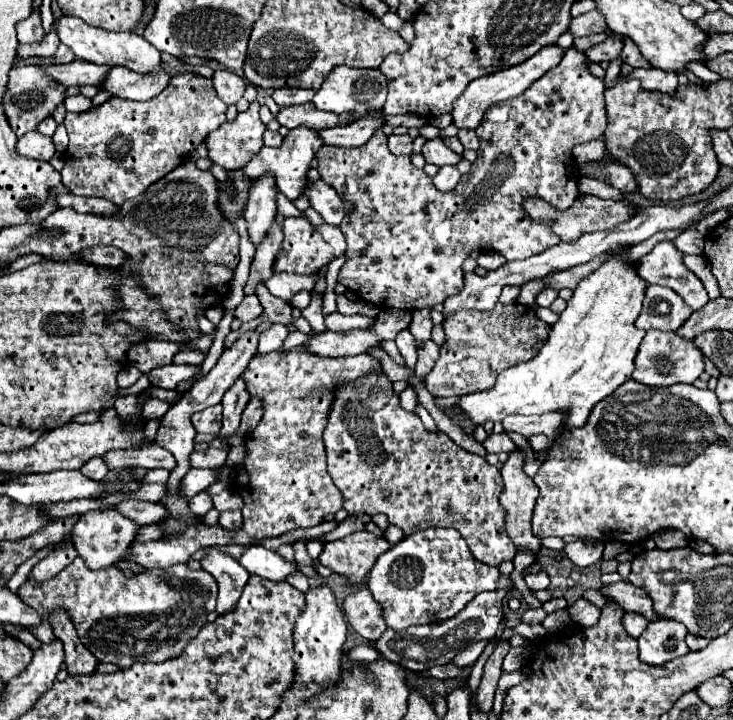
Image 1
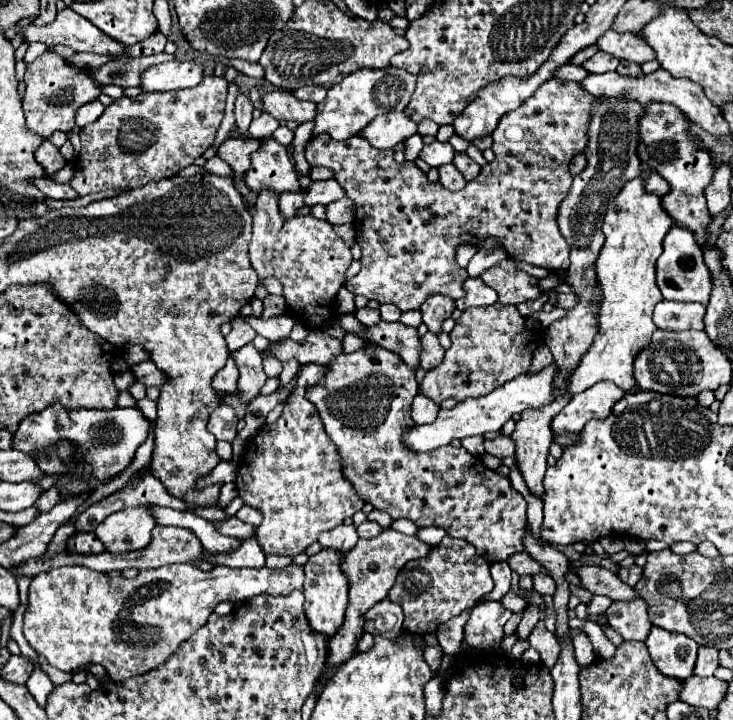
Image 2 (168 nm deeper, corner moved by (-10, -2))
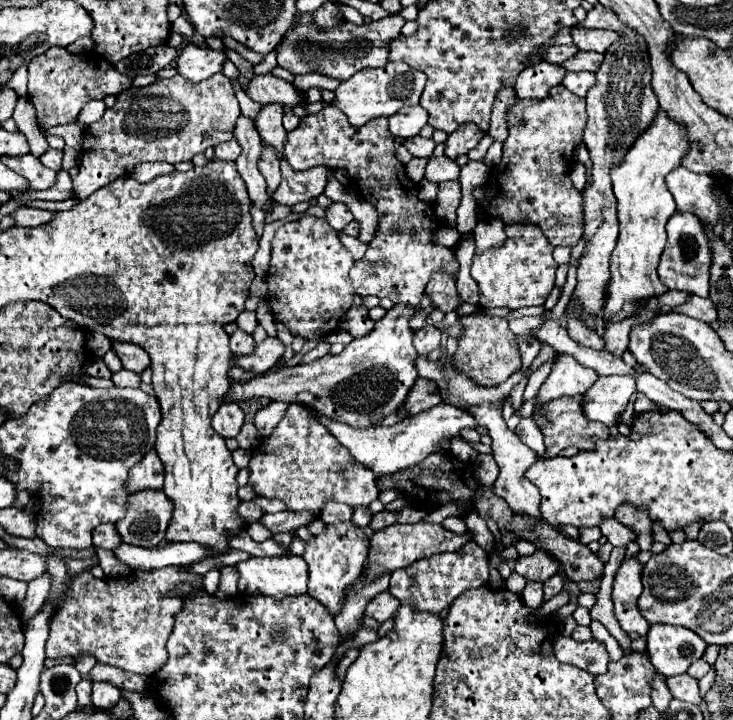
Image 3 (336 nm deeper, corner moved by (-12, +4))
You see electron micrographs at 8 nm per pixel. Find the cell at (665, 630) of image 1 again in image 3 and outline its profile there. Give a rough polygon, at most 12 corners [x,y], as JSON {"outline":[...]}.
{"outline":[[652,624],[646,642],[654,668],[684,674],[706,650],[696,632]]}

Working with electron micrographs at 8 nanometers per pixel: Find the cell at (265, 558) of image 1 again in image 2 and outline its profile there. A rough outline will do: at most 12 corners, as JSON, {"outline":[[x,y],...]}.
{"outline":[[256,538],[238,550],[210,554],[202,560],[228,568],[262,568],[264,550]]}

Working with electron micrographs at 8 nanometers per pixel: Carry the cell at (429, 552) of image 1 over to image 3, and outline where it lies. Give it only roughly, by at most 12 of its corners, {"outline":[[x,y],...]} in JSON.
{"outline":[[474,540],[390,574],[390,594],[440,614],[488,582]]}

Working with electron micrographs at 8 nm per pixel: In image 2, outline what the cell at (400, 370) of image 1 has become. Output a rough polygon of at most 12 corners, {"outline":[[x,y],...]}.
{"outline":[[354,314],[338,316],[346,332],[362,332],[364,326],[356,320]]}

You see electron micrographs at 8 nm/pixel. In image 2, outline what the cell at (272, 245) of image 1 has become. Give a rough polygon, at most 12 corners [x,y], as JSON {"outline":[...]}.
{"outline":[[304,188],[280,194],[284,218],[296,216],[304,206]]}

